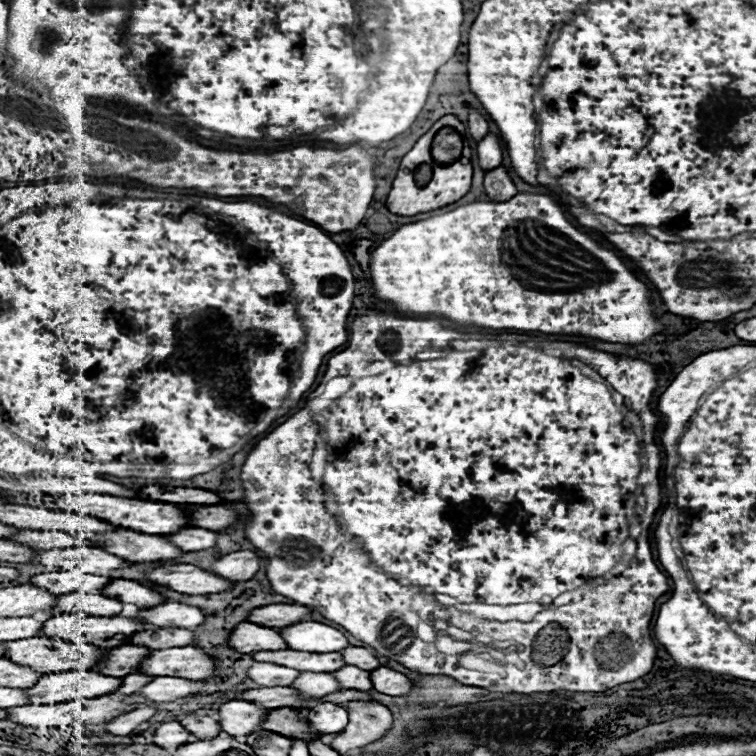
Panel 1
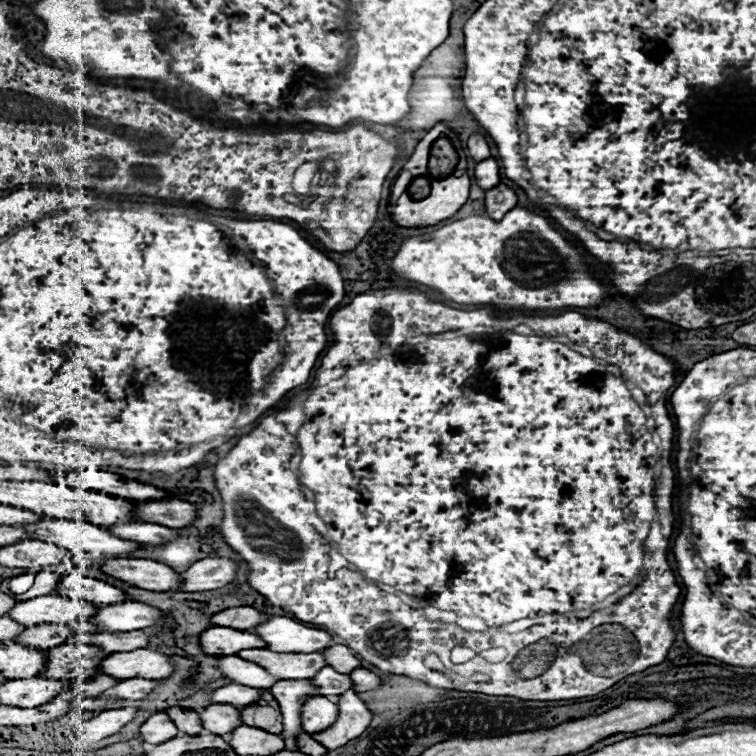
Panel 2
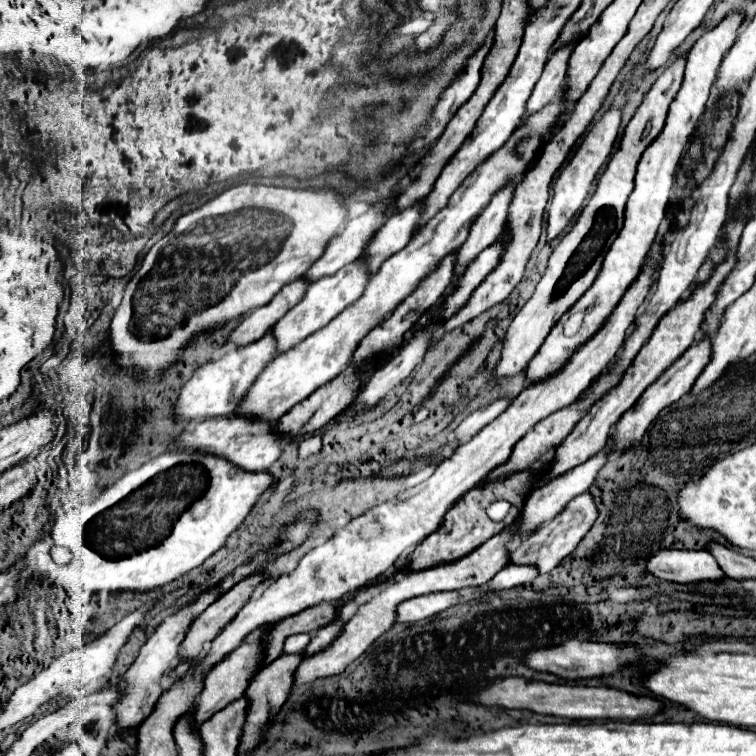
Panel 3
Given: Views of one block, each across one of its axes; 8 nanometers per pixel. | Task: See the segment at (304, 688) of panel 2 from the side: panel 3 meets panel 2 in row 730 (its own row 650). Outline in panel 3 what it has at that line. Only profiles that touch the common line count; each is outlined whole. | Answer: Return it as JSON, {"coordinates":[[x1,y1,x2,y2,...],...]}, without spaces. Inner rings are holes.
{"coordinates":[[296,634,296,636,288,636,288,640,284,642,284,654,296,654,302,652,308,646,308,634]]}

